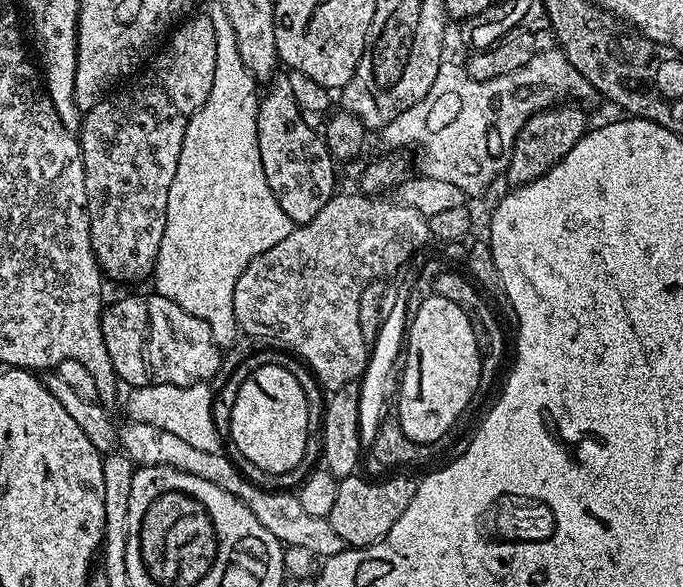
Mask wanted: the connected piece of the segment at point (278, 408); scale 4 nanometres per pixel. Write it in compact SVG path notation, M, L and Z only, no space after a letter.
M273 362L266 366L258 366L238 386L238 394L232 403L230 422L226 432L232 435L232 444L239 455L250 458L258 470L266 470L270 474L282 474L294 470L294 466L304 463L306 454L306 438L308 437L308 407L301 377L291 372L283 363Z

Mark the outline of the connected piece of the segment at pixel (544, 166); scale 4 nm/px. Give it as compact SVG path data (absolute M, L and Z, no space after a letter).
M561 102L555 106L545 106L541 112L535 112L531 118L520 127L520 132L513 139L512 142L512 151L510 152L510 162L508 163L506 169L506 180L509 180L509 185L519 186L521 184L529 184L530 182L534 182L538 178L542 178L542 174L546 174L551 168L558 163L562 158L566 158L566 154L570 154L570 150L573 148L575 144L578 143L579 140L584 136L585 132L589 131L590 123L588 124L588 116L583 112L581 105L576 102Z

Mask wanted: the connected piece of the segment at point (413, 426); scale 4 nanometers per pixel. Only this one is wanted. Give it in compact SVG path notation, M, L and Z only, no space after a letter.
M428 294L423 297L424 301L420 305L415 305L414 311L410 316L410 323L406 333L406 355L402 360L402 375L398 380L398 388L400 384L400 405L395 405L394 411L400 415L402 422L402 430L406 434L406 438L410 438L416 444L435 445L435 440L440 440L452 427L456 424L456 419L463 414L468 408L468 403L472 400L472 395L482 388L480 383L480 351L478 350L478 342L474 338L474 326L470 326L470 318L466 318L466 314L462 310L462 306L458 306L450 298L442 298L435 294Z

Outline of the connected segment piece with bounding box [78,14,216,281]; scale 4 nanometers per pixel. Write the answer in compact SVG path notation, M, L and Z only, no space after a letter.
M189 15L183 22L177 23L174 31L167 37L168 49L165 52L157 51L151 57L146 68L148 84L129 83L127 86L117 87L100 100L98 106L83 113L80 122L78 139L86 178L92 253L96 255L101 273L109 281L151 277L156 266L166 226L166 202L170 198L170 182L174 182L174 170L178 170L178 154L182 154L186 126L192 115L206 102L210 86L214 86L214 24L211 15L196 15Z

